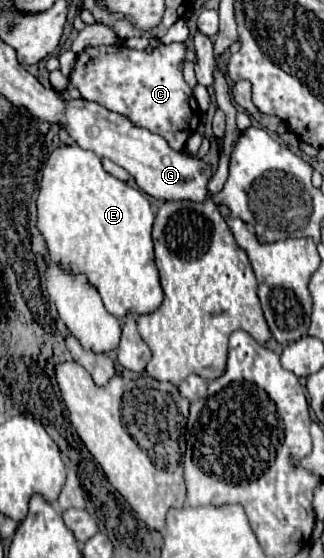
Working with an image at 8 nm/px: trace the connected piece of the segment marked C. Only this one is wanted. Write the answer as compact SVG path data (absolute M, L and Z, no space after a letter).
M162 44L156 46L154 52L132 50L128 46L88 46L77 55L69 87L78 88L84 100L98 102L104 108L122 114L134 126L164 136L172 150L182 150L190 134L194 134L200 124L196 98L180 72L184 54L186 44Z

